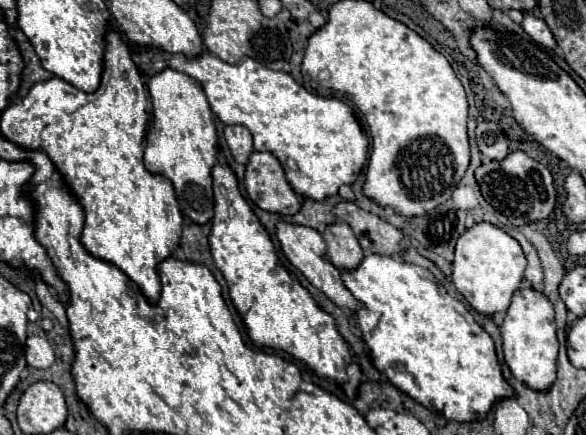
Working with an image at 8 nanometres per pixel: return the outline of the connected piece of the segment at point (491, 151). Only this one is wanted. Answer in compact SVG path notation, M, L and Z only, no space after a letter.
M479 121L477 123L477 129L475 129L475 139L477 139L479 151L485 157L493 159L493 161L501 161L509 153L507 137L505 137L505 133L501 131L501 127L497 123Z

